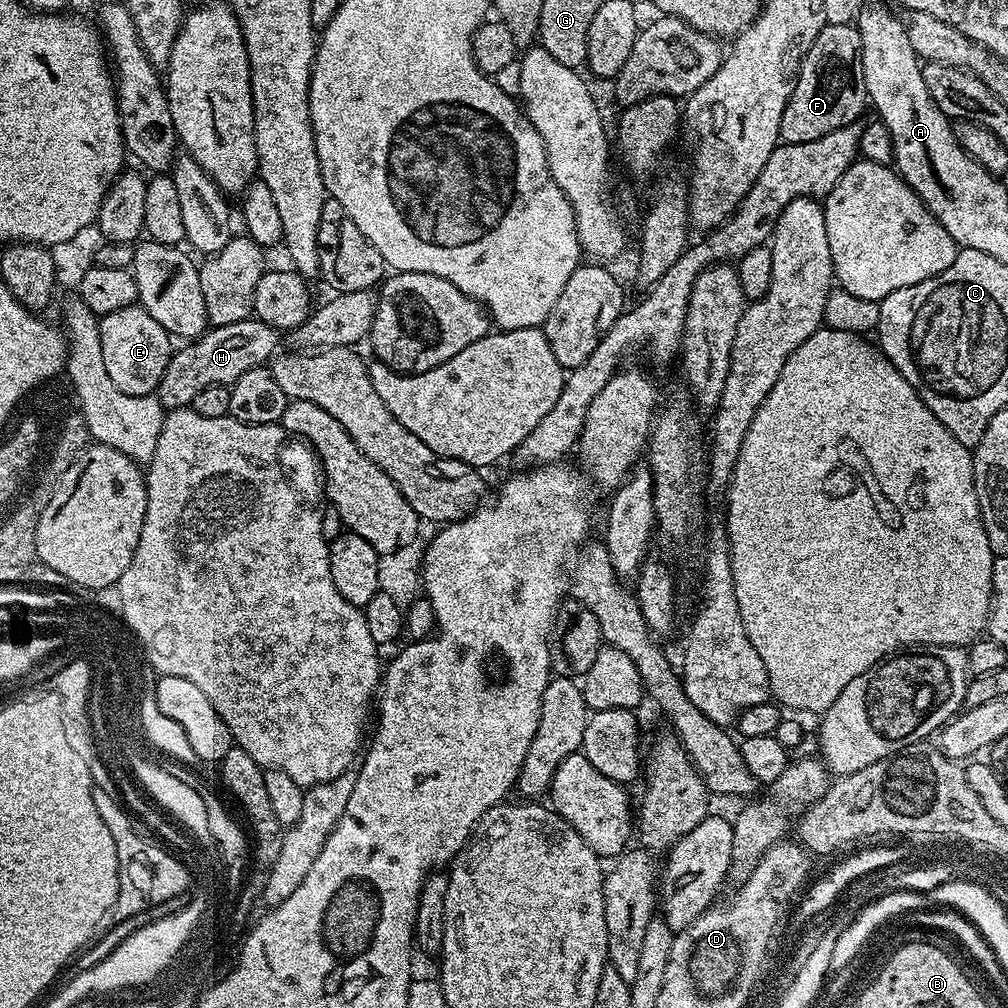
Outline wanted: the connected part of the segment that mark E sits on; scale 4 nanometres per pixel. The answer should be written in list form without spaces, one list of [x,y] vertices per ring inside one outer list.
[[[140,307],[114,310],[99,317],[102,362],[106,362],[106,374],[110,374],[110,382],[114,382],[122,394],[151,396],[157,391],[168,360],[174,353],[174,345],[168,331],[150,318],[148,308]]]

